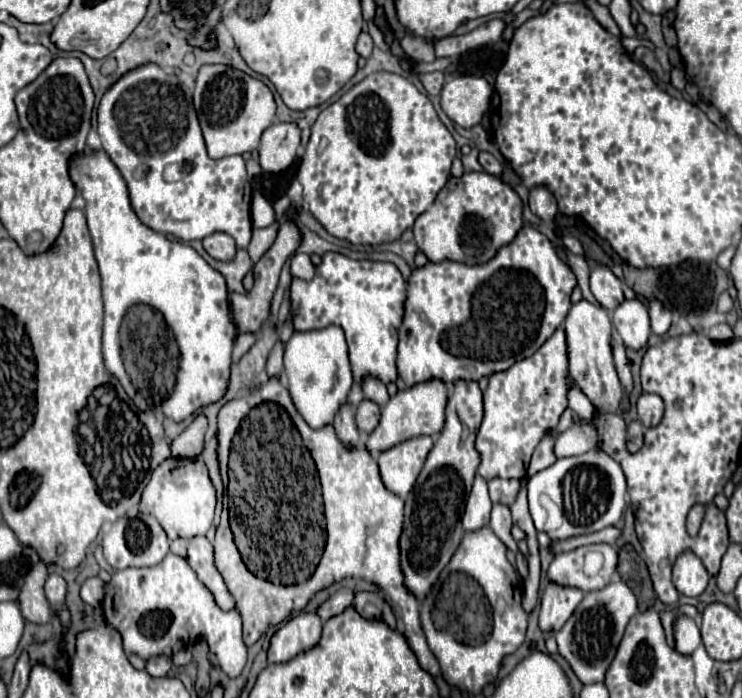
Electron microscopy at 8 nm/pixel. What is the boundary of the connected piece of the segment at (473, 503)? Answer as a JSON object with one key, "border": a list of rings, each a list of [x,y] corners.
{"border":[[[476,475],[470,497],[466,501],[466,511],[464,511],[464,517],[462,517],[464,529],[474,531],[478,527],[488,525],[490,509],[492,509],[492,501],[488,497],[488,481],[482,479],[480,475]]]}

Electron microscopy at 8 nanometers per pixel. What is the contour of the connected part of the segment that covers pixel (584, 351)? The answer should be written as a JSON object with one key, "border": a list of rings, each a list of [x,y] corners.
{"border":[[[580,299],[578,303],[572,303],[566,321],[566,345],[568,345],[568,363],[570,363],[570,377],[576,381],[576,385],[588,395],[592,405],[598,409],[598,413],[616,413],[622,399],[622,385],[616,375],[616,367],[612,363],[612,347],[610,347],[610,317],[600,305],[588,303],[586,299]]]}

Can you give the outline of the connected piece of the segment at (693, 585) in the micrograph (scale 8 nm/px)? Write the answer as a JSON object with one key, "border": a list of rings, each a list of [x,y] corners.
{"border":[[[684,551],[678,555],[672,571],[672,581],[678,593],[686,597],[698,597],[706,589],[708,579],[710,579],[708,571],[692,551]]]}

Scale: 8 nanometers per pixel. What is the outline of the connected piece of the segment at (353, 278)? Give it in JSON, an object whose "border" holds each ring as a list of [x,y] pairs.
{"border":[[[324,253],[312,281],[292,279],[290,297],[296,331],[322,329],[328,325],[340,325],[344,329],[356,383],[362,383],[364,375],[374,375],[384,383],[396,381],[396,343],[404,317],[406,279],[394,263],[356,261],[342,253]]]}

